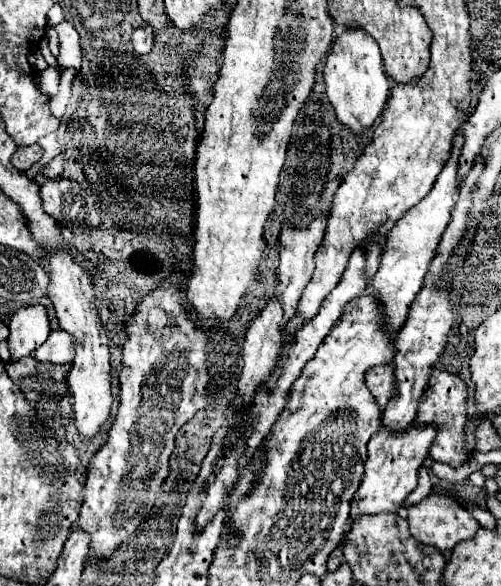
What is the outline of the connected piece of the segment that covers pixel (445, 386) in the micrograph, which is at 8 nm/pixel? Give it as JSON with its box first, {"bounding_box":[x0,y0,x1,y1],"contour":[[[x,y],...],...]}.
{"bounding_box":[413,369,469,467],"contour":[[[433,369],[429,377],[429,385],[423,393],[423,399],[419,401],[417,417],[413,421],[415,427],[425,427],[433,425],[437,429],[437,435],[431,443],[429,457],[433,461],[447,463],[451,467],[461,467],[469,459],[469,449],[465,443],[465,425],[467,425],[467,385],[459,375],[453,375],[443,369]]]}

